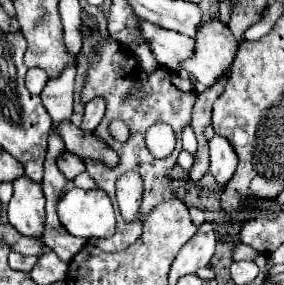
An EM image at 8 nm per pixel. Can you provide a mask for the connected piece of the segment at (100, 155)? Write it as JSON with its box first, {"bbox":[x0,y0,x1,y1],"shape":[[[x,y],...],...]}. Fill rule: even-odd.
{"bbox":[57,120,119,166],"shape":[[[63,120],[57,126],[57,132],[59,132],[59,138],[65,142],[65,148],[71,154],[77,154],[81,158],[83,156],[95,158],[95,160],[105,162],[107,166],[115,166],[119,162],[119,156],[115,154],[115,150],[111,150],[107,144],[99,142],[93,134],[91,136],[83,134],[77,126],[73,126],[71,120]]]}

